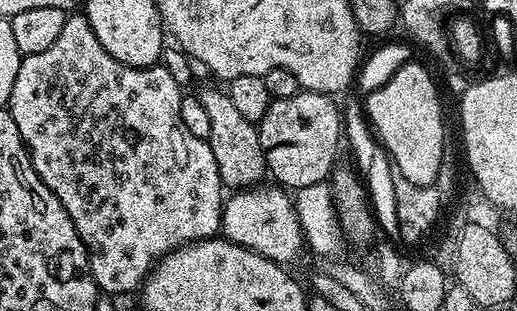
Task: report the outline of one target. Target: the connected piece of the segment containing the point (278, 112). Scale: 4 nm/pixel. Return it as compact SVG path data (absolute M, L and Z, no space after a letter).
M302 89L295 97L270 102L257 132L268 174L274 175L282 188L296 189L324 183L332 176L338 162L337 146L343 143L343 111L333 99L336 98L324 91Z

